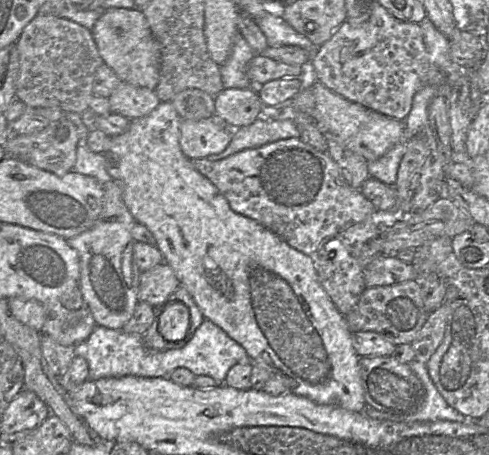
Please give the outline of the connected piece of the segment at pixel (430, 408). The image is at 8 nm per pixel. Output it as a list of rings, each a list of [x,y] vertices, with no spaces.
[[[413,359],[408,365],[424,387],[424,400],[419,409],[413,413],[395,413],[366,406],[364,413],[367,416],[394,422],[402,422],[402,420],[464,422],[467,420],[463,414],[451,407],[439,393],[429,376],[426,364]]]

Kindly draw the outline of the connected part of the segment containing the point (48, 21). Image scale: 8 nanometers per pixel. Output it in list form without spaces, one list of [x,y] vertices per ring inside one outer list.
[[[37,14],[24,27],[16,46],[20,60],[16,98],[35,108],[56,107],[77,114],[89,109],[94,74],[104,63],[90,30],[67,18]]]

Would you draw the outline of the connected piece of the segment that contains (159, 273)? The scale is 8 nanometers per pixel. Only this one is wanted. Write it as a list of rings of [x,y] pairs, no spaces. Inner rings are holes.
[[[163,262],[141,272],[138,299],[155,307],[166,302],[180,285],[173,269]]]

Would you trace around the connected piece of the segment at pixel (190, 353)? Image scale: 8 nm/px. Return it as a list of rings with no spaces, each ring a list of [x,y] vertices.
[[[204,319],[185,346],[165,351],[147,348],[142,335],[127,334],[122,330],[97,325],[87,340],[75,346],[75,355],[86,359],[89,366],[88,380],[91,381],[123,376],[168,377],[176,368],[183,367],[196,376],[210,376],[219,385],[223,385],[233,365],[251,361],[241,345],[207,319]]]

